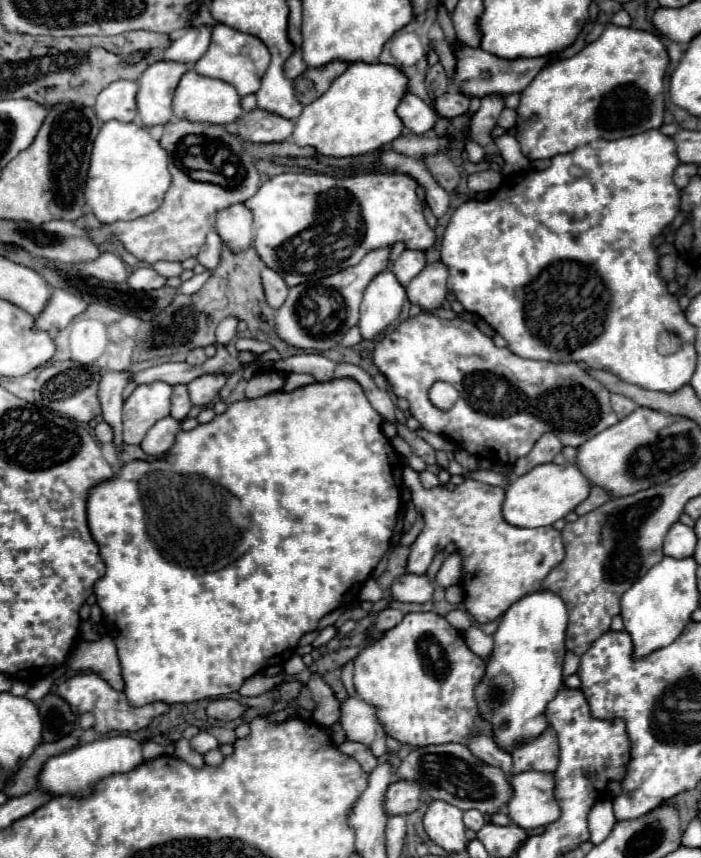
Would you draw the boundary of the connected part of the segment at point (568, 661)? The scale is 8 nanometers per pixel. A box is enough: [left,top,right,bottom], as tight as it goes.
[563,651,579,677]

